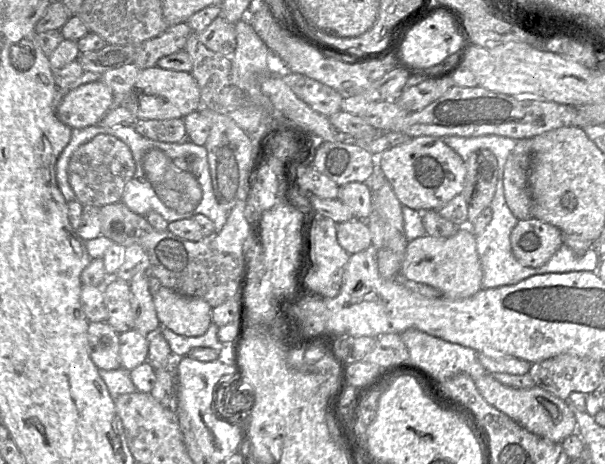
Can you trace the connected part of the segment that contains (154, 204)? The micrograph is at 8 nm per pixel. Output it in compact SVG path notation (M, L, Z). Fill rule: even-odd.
M94 125L72 129L71 139L61 152L56 164L57 185L67 202L76 200L76 195L68 180L70 158L79 146L100 133L120 139L130 148L133 155L136 170L132 179L126 183L121 198L121 202L131 211L142 216L154 211L169 223L203 214L213 222L216 232L223 228L228 212L217 202L214 195L205 146L196 145L189 140L181 143L152 140L139 134L134 126Z

